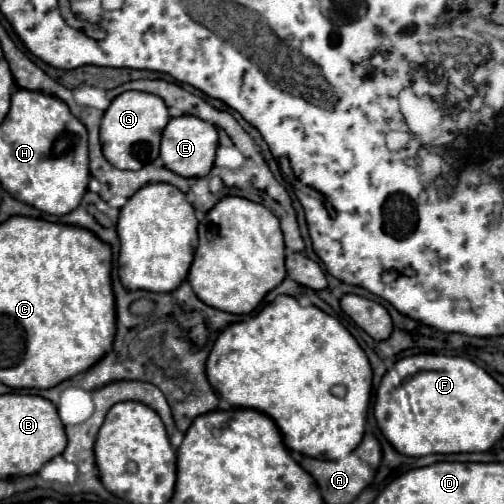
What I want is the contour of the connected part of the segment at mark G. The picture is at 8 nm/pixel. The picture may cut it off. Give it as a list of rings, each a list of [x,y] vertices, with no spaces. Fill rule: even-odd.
[[[123,92],[119,94],[111,106],[105,110],[105,116],[101,120],[101,146],[103,146],[103,156],[119,170],[139,170],[147,164],[151,164],[159,156],[159,142],[163,128],[169,122],[167,106],[159,96],[147,96],[147,92]]]

